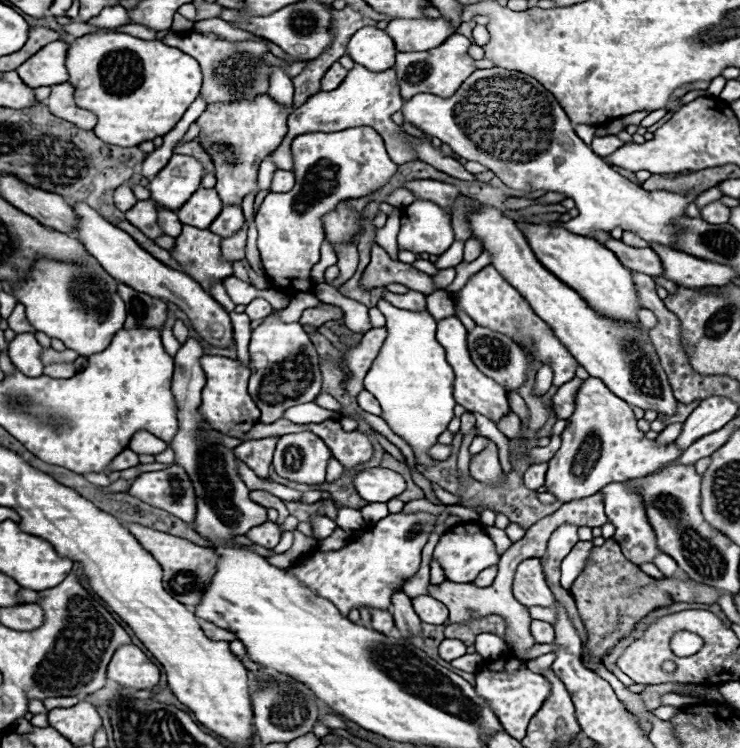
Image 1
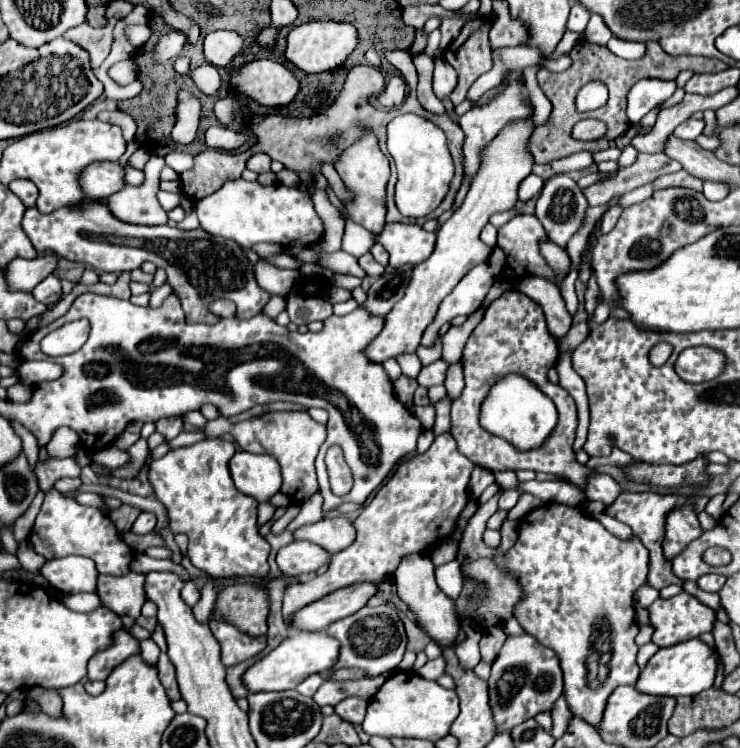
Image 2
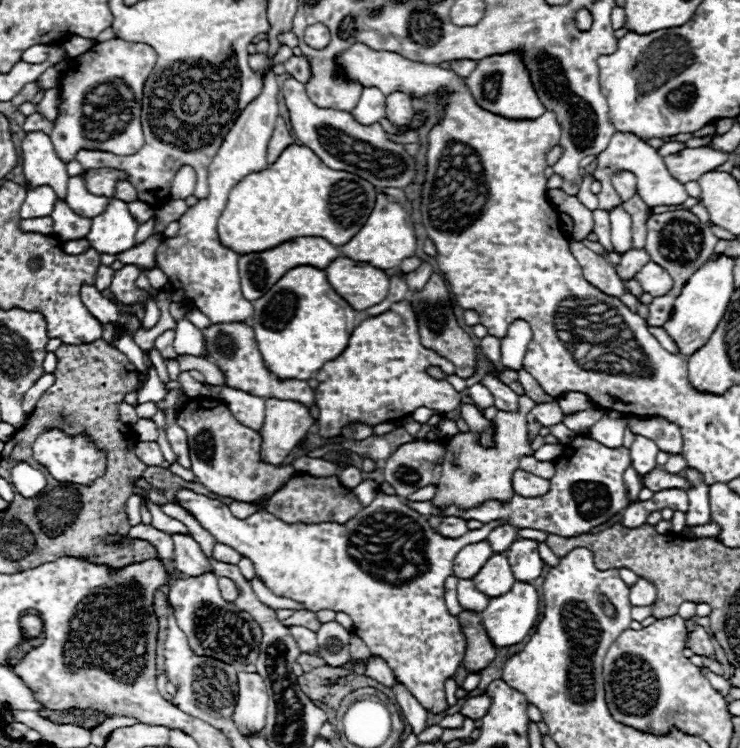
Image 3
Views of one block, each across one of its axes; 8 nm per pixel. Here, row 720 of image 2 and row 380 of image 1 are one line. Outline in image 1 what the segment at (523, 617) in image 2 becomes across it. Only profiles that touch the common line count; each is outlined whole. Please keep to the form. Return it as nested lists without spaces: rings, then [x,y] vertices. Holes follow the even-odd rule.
[[[588,378],[576,394],[576,410],[562,432],[562,446],[548,462],[544,486],[546,492],[554,494],[558,500],[572,502],[596,494],[606,484],[648,476],[674,458],[680,458],[680,454],[682,450],[676,442],[660,446],[648,440],[644,432],[638,430],[628,402],[616,398],[598,378]]]

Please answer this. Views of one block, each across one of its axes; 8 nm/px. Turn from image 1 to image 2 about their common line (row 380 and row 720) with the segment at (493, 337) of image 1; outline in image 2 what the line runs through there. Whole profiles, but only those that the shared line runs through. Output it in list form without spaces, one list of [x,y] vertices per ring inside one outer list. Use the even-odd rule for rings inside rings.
[[[530,634],[508,636],[496,662],[492,664],[490,686],[490,706],[498,732],[512,730],[520,722],[534,718],[538,712],[552,710],[556,698],[562,696],[562,670],[560,660],[552,648],[542,646]]]

